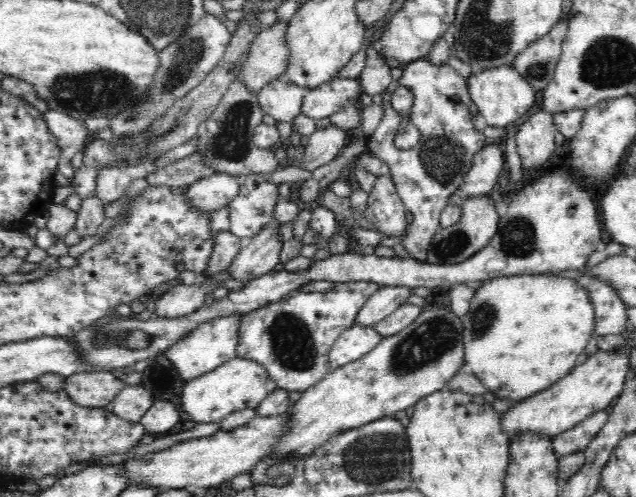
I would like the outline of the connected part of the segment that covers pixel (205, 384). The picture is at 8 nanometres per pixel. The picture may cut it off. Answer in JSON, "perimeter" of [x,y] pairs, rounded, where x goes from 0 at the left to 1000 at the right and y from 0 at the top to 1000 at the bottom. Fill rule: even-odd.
{"perimeter":[[[373,716],[352,734],[343,736],[333,748],[292,769],[283,809],[285,831],[291,851],[327,853],[327,849],[346,849],[365,829],[404,821],[404,817],[439,777],[429,771],[415,736],[403,724],[390,724]]]}

